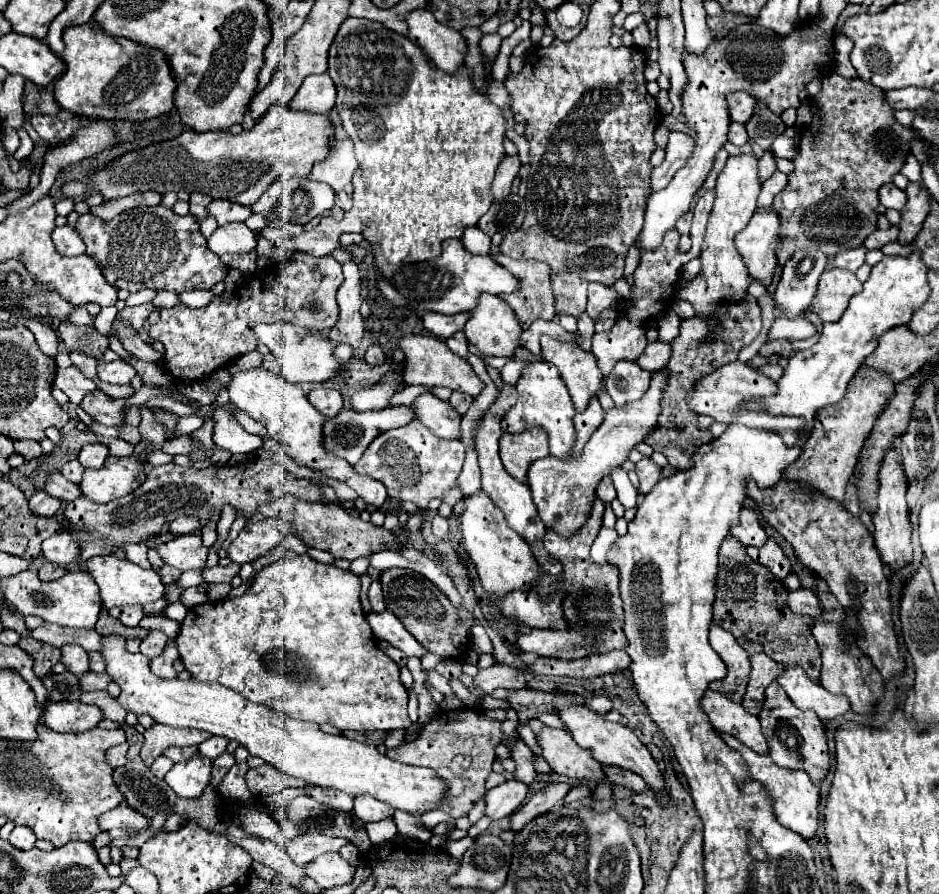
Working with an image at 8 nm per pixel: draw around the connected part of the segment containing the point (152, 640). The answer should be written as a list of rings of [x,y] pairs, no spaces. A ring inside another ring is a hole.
[[[150,630],[149,636],[140,644],[140,652],[141,654],[145,654],[149,660],[153,660],[153,658],[157,658],[157,656],[163,654],[163,650],[167,646],[167,640],[169,638],[162,631]]]

